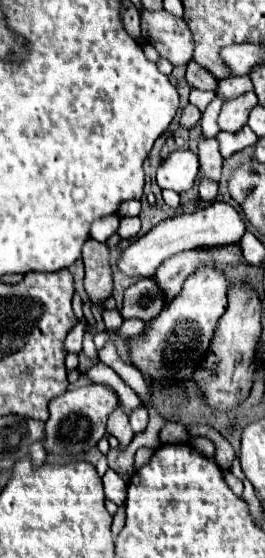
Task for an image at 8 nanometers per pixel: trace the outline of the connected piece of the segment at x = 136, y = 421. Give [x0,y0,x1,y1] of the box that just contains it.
[129,408,147,434]

